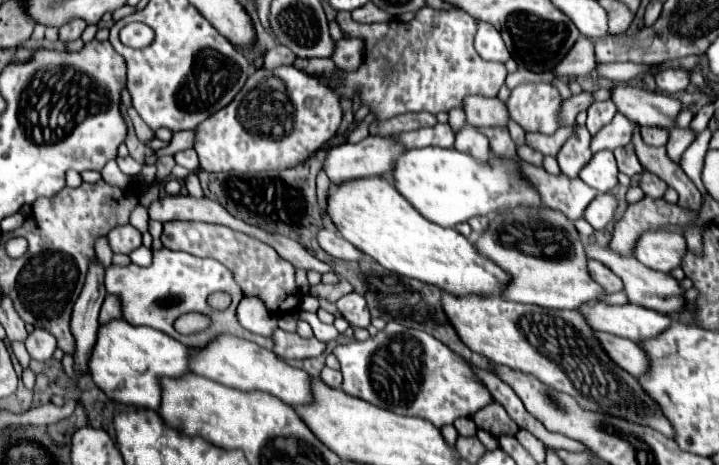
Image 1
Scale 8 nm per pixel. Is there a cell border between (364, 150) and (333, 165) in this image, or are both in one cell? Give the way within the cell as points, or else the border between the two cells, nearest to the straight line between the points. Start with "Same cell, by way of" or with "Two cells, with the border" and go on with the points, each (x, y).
Same cell, by way of (347, 154)

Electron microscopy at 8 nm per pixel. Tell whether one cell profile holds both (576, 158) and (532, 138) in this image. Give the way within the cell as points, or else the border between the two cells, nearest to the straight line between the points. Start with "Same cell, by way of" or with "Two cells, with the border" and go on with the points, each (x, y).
Two cells, with the border (555, 156), (563, 146), (563, 143), (571, 137), (574, 126)

